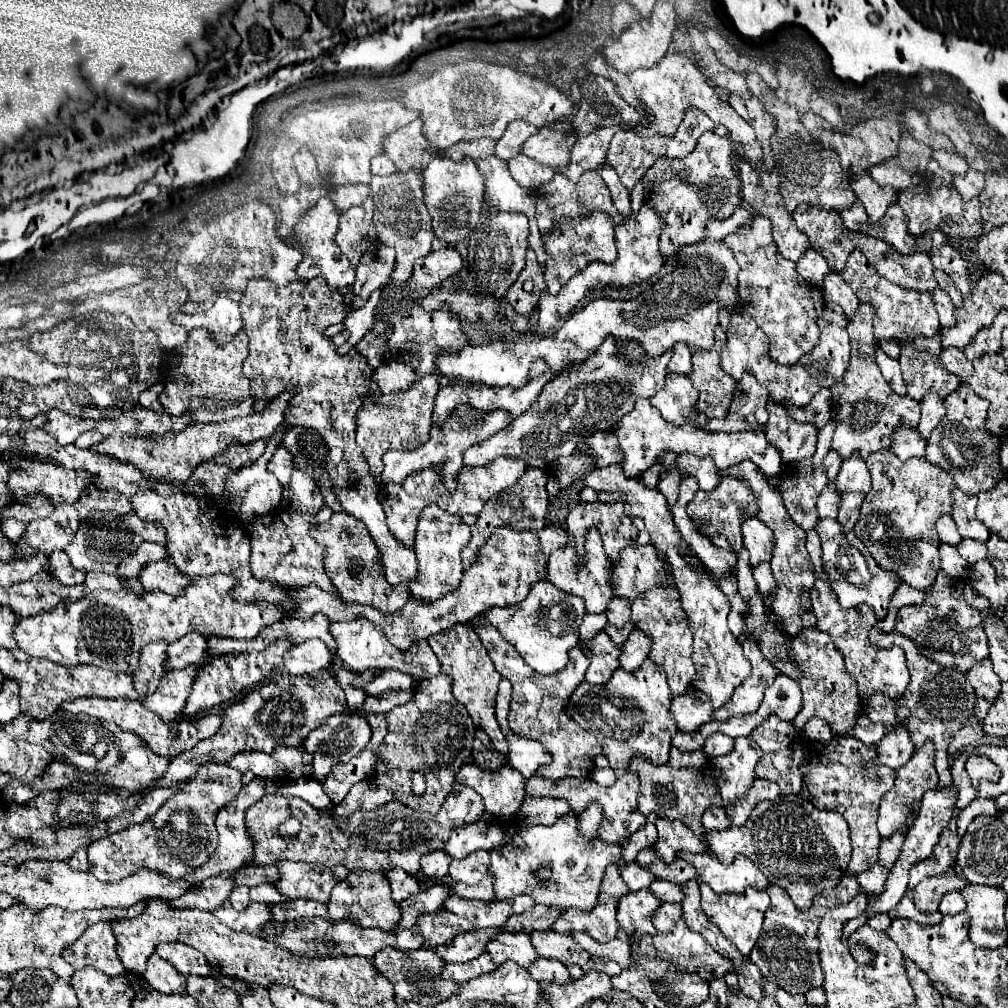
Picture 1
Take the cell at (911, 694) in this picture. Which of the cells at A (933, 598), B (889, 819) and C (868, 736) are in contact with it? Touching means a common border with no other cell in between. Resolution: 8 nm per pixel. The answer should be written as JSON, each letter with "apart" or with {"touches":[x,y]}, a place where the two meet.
{"A":{"touches":[927,656]},"B":{"touches":[935,758]},"C":{"touches":[877,722]}}

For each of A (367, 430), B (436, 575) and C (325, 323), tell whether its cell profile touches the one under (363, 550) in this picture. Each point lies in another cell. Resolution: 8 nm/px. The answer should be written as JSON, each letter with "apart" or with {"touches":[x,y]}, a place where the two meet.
{"A":"apart","B":{"touches":[408,590]},"C":{"touches":[376,548]}}

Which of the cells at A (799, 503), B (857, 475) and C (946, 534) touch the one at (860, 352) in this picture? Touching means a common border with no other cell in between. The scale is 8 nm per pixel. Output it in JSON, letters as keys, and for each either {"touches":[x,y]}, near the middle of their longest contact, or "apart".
{"A":{"touches":[833,433]},"B":{"touches":[856,454]},"C":"apart"}

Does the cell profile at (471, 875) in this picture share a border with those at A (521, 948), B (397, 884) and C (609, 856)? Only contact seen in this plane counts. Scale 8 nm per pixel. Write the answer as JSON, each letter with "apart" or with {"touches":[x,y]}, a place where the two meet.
{"A":"apart","B":"apart","C":{"touches":[489,863]}}

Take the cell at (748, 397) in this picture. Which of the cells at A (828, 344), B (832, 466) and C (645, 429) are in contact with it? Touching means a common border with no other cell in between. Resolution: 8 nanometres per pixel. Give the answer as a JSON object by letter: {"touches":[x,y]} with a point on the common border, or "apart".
{"A":{"touches":[756,380]},"B":"apart","C":{"touches":[731,432]}}

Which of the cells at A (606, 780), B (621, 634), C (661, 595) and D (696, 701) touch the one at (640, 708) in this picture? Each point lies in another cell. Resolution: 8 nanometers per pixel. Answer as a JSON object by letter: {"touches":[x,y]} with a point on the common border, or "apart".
{"A":{"touches":[613,770]},"B":"apart","C":{"touches":[663,671]},"D":{"touches":[671,713]}}

